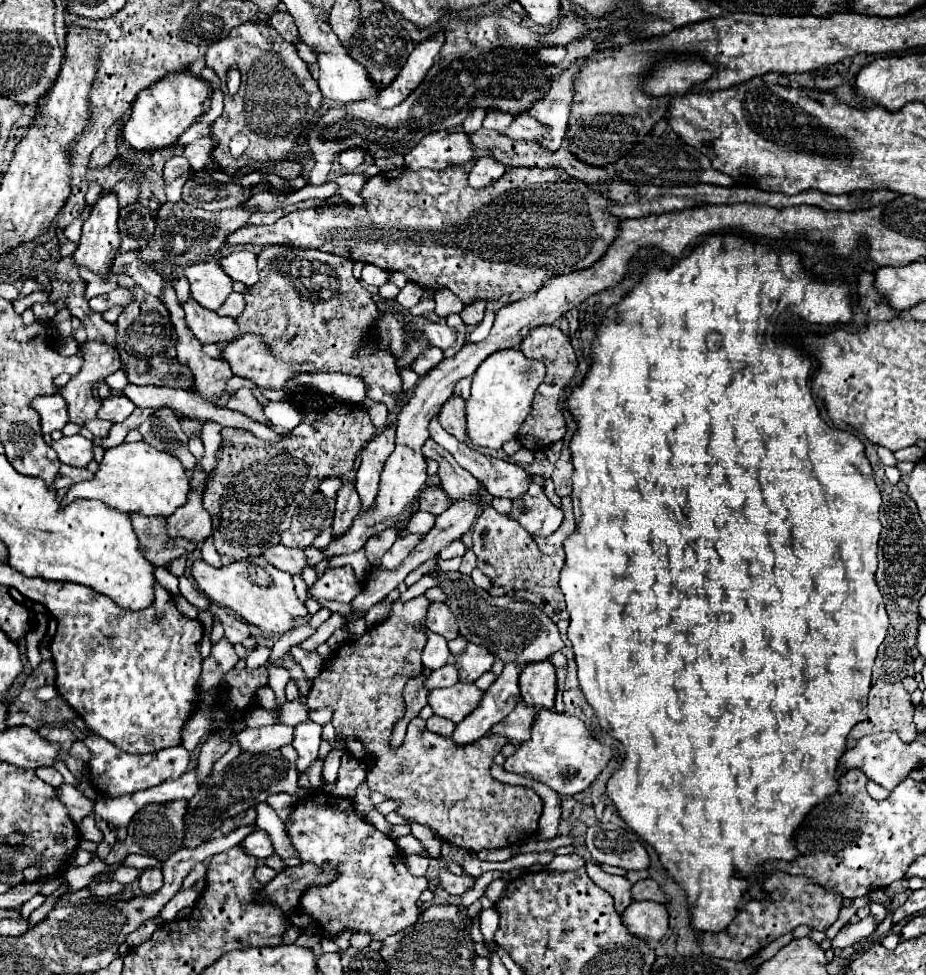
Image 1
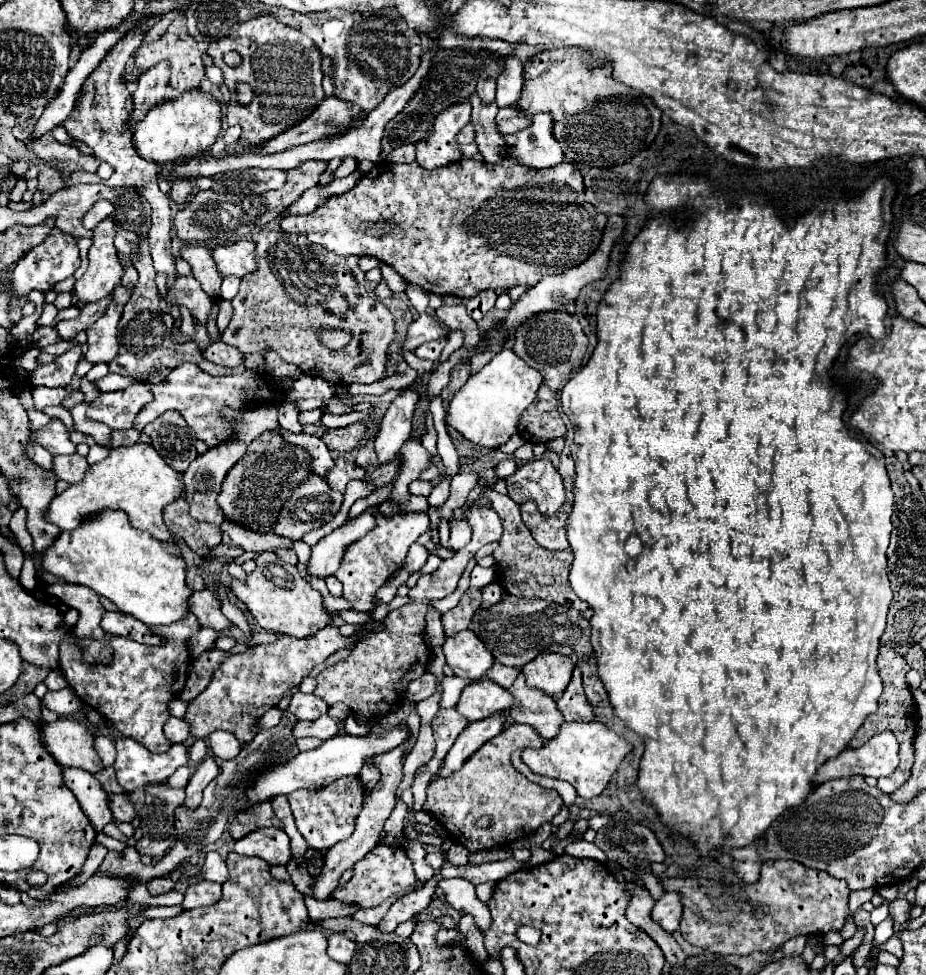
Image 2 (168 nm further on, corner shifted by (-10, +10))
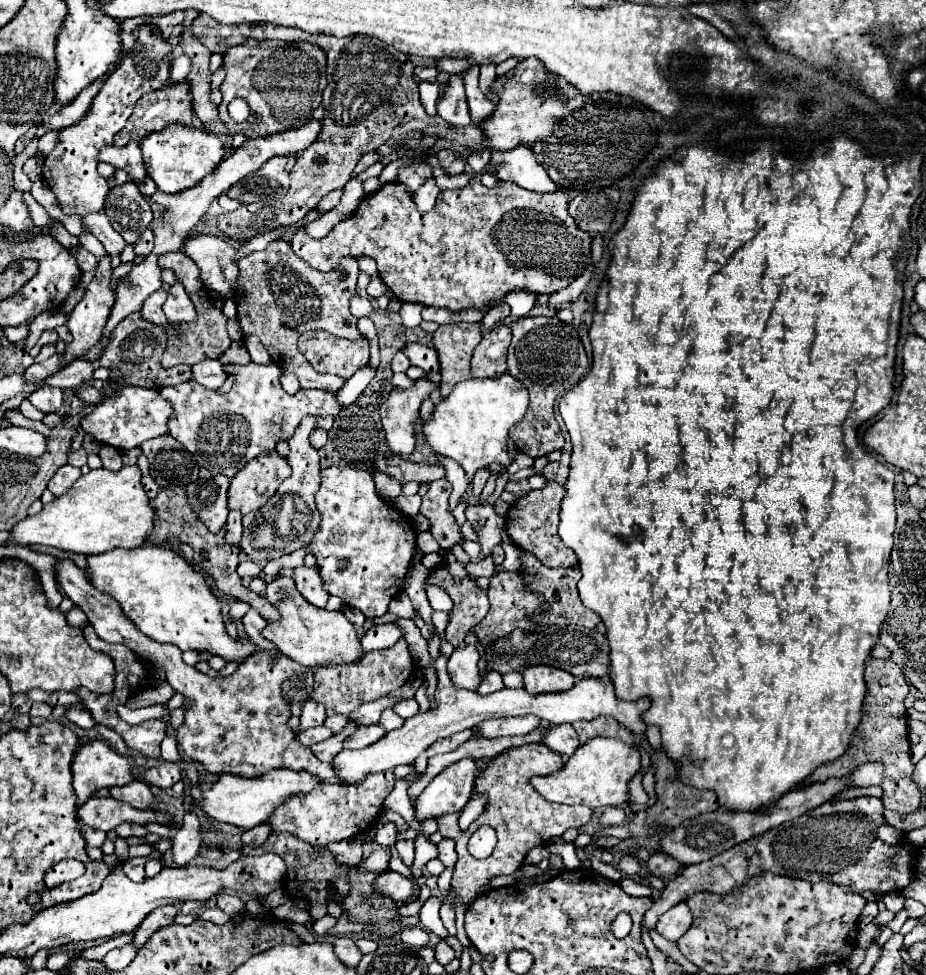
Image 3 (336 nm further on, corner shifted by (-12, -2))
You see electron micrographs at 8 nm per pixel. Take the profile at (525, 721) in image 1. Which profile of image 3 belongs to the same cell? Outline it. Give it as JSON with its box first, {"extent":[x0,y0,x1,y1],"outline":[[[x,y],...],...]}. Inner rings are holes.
{"extent":[544,724,580,758],"outline":[[[560,724],[560,726],[554,726],[552,730],[548,730],[548,734],[544,736],[544,744],[550,750],[570,758],[572,752],[576,752],[576,748],[580,746],[580,740],[576,736],[576,730],[570,724]]]}

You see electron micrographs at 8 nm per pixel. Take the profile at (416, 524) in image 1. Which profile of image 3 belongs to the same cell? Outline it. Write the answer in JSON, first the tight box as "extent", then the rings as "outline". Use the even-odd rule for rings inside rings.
{"extent":[306,466,414,618],"outline":[[[330,466],[324,468],[320,476],[322,476],[322,484],[320,490],[316,492],[316,508],[322,516],[322,522],[306,550],[316,556],[316,566],[320,568],[324,590],[330,596],[342,598],[346,606],[358,608],[366,618],[382,616],[388,612],[390,600],[404,588],[404,578],[414,558],[412,524],[394,506],[380,500],[370,470],[350,468],[350,466],[344,468]]]}

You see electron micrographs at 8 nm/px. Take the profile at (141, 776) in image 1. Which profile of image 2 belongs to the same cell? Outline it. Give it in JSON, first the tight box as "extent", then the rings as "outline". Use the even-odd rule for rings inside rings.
{"extent":[114,738,188,792],"outline":[[[116,738],[118,758],[114,762],[118,784],[126,792],[146,788],[150,784],[162,784],[170,778],[176,768],[188,764],[188,746],[174,744],[164,754],[154,754],[132,738]]]}

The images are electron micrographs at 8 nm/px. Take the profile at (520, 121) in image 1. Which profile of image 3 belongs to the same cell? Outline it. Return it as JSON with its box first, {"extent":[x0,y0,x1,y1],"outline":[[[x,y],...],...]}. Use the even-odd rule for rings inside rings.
{"extent":[192,14,484,242],"outline":[[[198,14],[198,18],[192,22],[192,32],[210,52],[220,52],[220,54],[224,54],[228,46],[244,44],[248,38],[256,38],[256,40],[278,38],[278,40],[292,40],[292,42],[310,40],[312,44],[318,44],[328,56],[328,70],[326,70],[328,86],[322,94],[324,128],[320,130],[316,144],[310,144],[296,160],[290,172],[290,190],[280,200],[258,200],[220,216],[218,220],[220,230],[224,232],[226,238],[234,242],[242,242],[248,240],[250,236],[272,232],[278,226],[288,226],[302,220],[320,202],[322,196],[326,196],[336,188],[346,186],[346,182],[352,178],[358,158],[364,152],[378,150],[390,138],[398,140],[404,138],[406,132],[422,130],[424,134],[442,138],[448,144],[458,142],[472,150],[476,150],[478,144],[482,144],[484,134],[474,124],[468,124],[464,128],[452,128],[438,116],[428,116],[418,96],[418,84],[414,82],[414,64],[408,60],[406,54],[398,52],[396,48],[390,48],[388,44],[376,38],[366,38],[366,36],[336,38],[328,34],[312,36],[308,32],[300,32],[298,28],[284,28],[274,24],[226,26],[204,14]],[[318,156],[326,160],[324,166],[316,162]]]}

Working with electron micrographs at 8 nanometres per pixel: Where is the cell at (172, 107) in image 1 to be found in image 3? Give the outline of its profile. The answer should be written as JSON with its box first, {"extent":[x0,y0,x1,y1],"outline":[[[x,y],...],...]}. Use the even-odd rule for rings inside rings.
{"extent":[140,124,224,194],"outline":[[[172,124],[166,130],[154,132],[152,136],[144,138],[140,142],[140,150],[146,164],[146,174],[154,180],[156,188],[166,194],[194,188],[218,168],[224,156],[224,146],[218,136],[202,128],[188,128],[182,124]]]}

